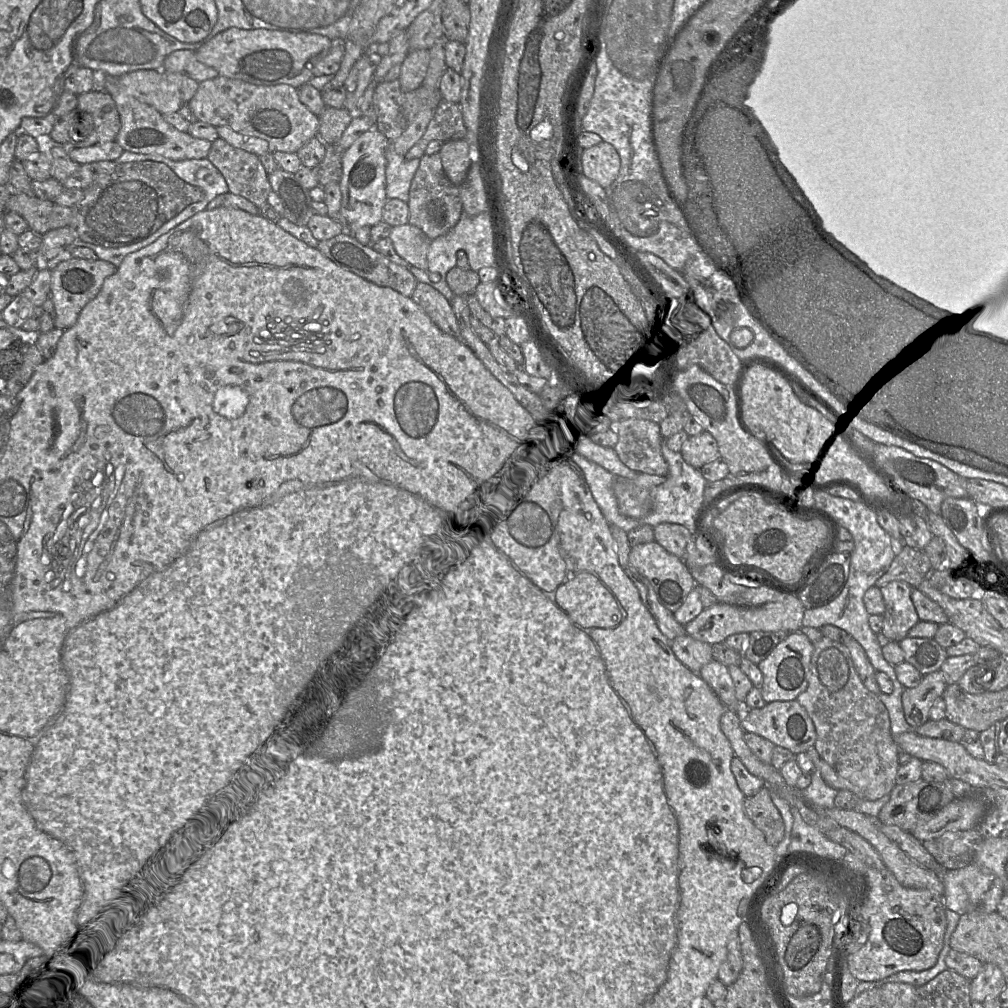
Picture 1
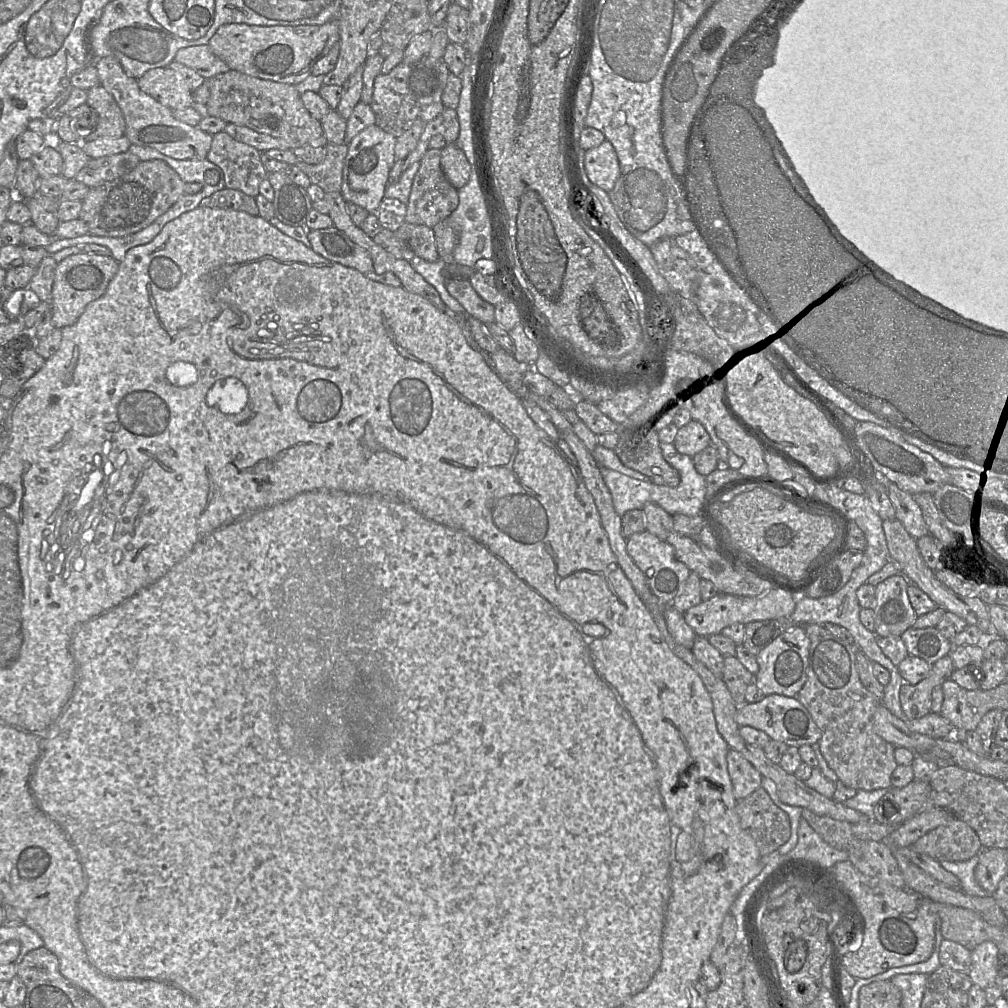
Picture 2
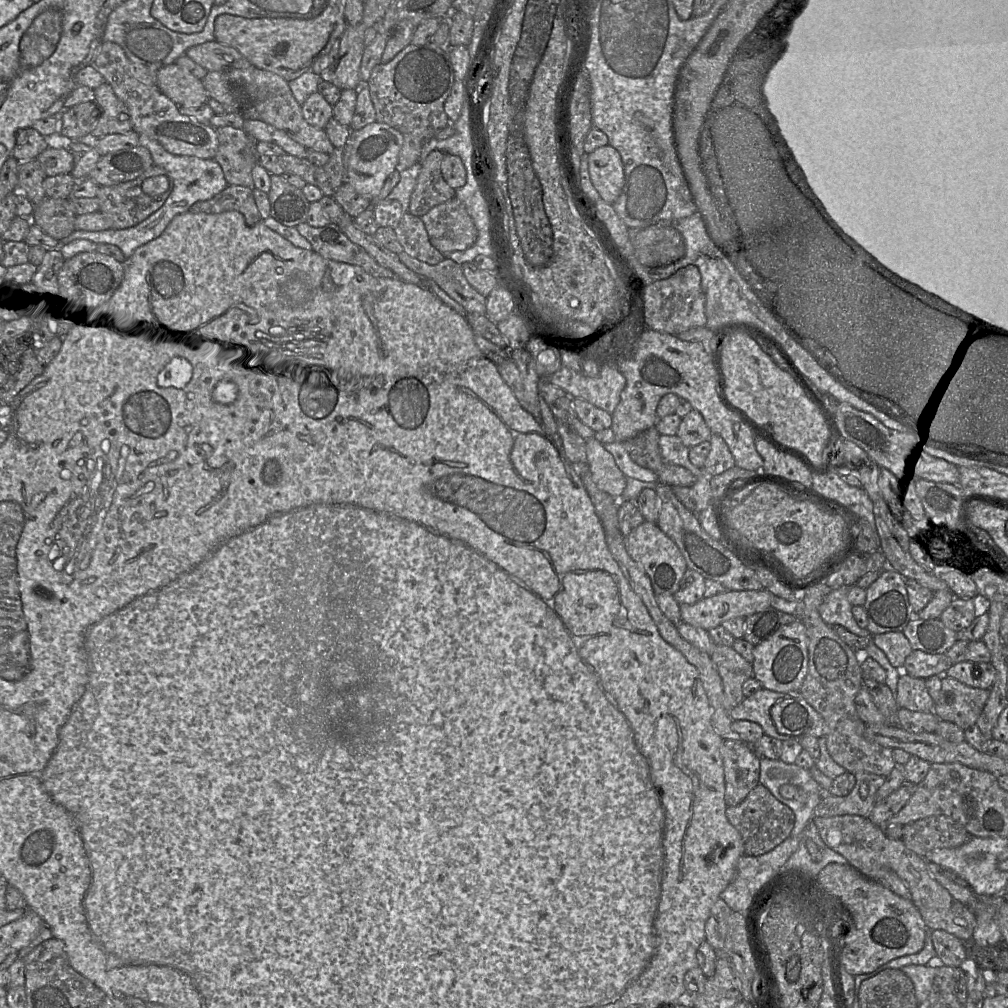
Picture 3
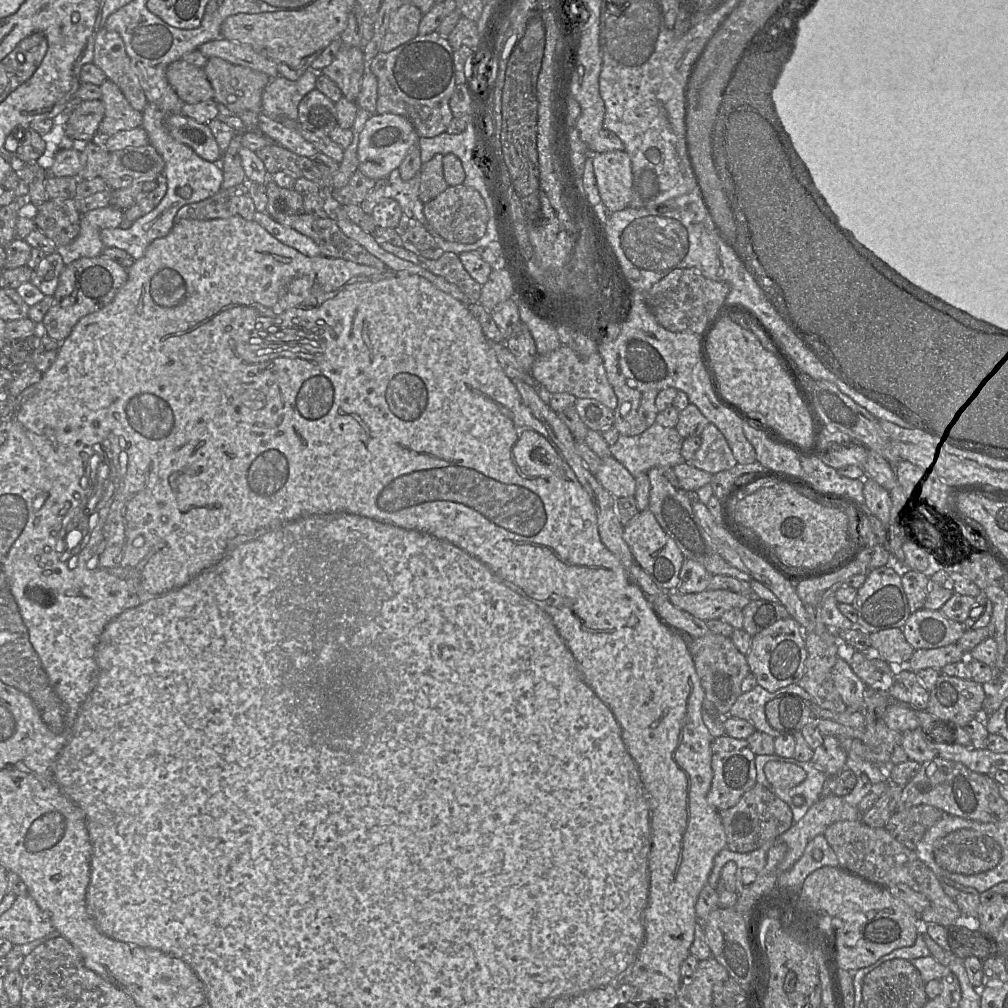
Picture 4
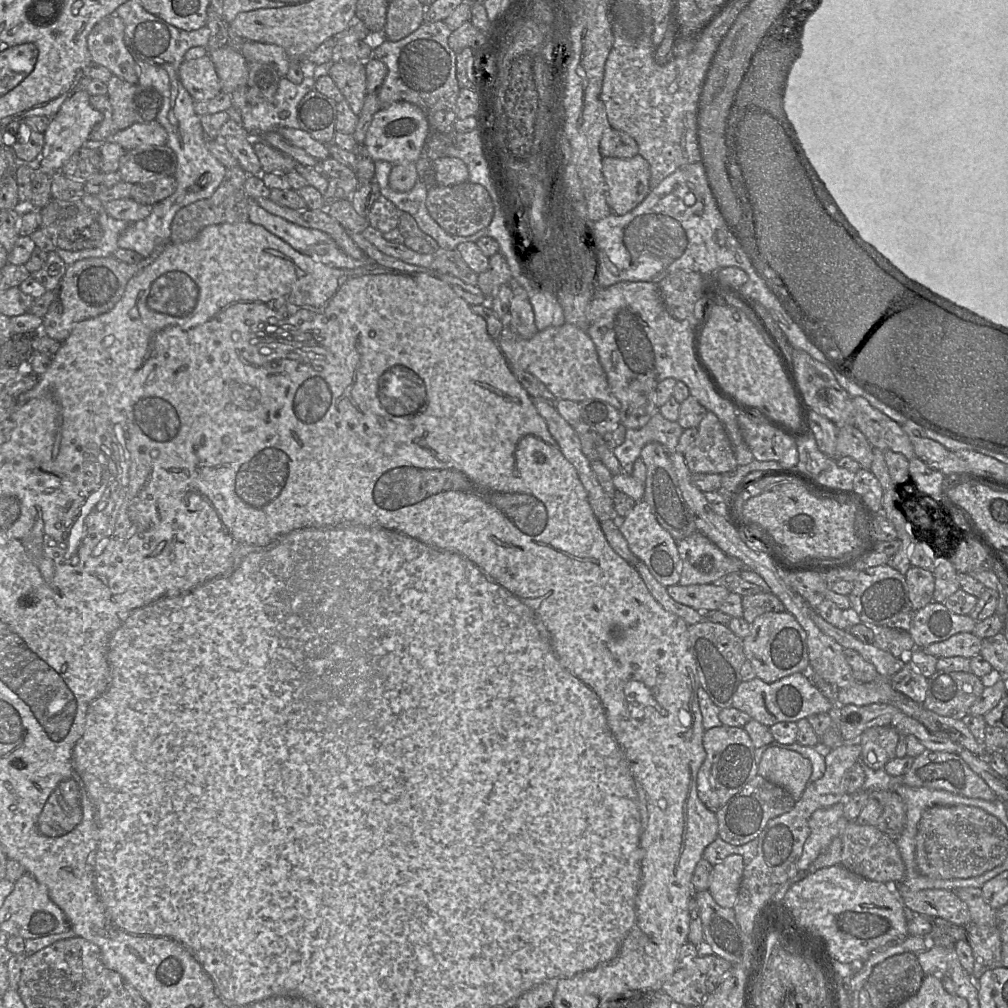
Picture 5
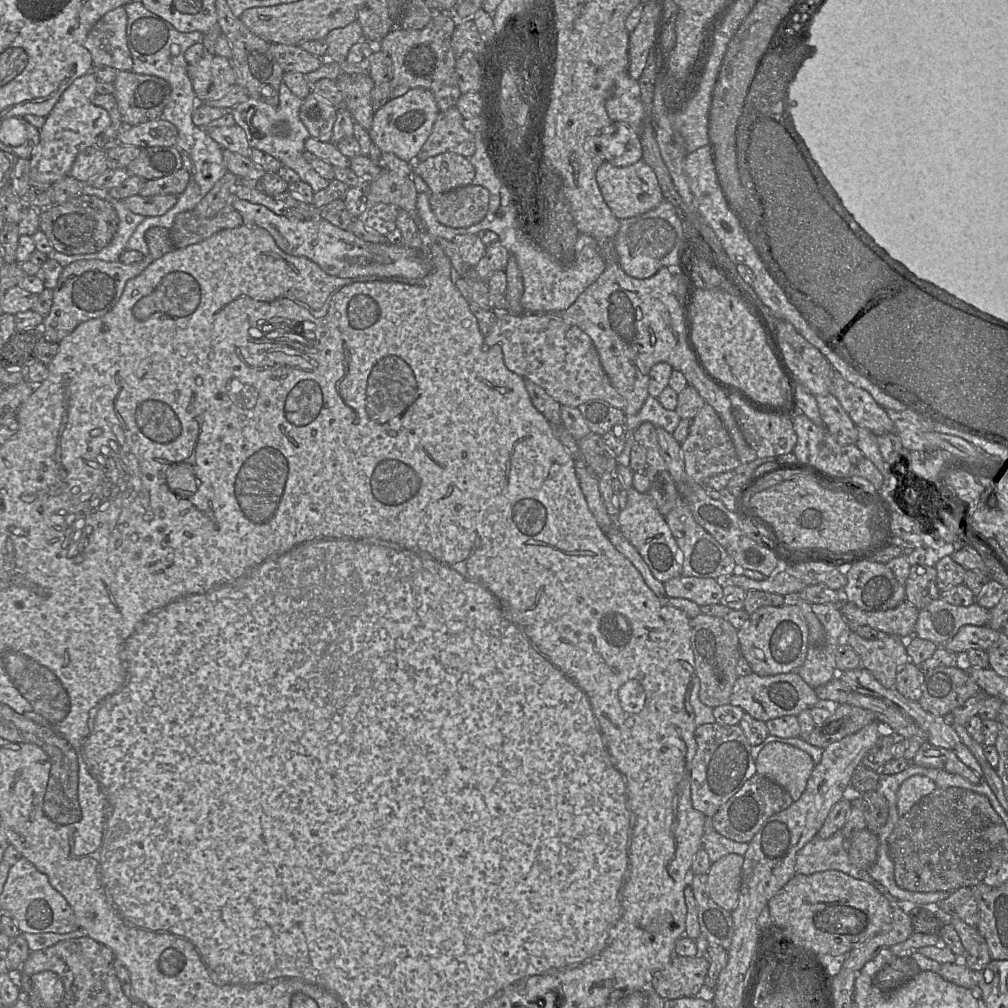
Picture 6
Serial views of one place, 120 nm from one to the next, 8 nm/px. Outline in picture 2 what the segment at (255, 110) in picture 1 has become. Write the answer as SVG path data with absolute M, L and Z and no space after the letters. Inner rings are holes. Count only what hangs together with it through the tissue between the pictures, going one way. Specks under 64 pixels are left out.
M231 69L205 81L210 91L205 104L209 116L284 140L290 150L298 150L308 144L323 144L325 147L329 143L324 140L321 122L305 108L295 85L265 80Z

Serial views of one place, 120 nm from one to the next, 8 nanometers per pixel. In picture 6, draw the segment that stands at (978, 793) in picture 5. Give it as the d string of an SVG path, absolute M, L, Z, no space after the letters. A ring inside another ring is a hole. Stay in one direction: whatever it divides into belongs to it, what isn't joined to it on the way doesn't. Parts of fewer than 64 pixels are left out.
M929 741L922 742L911 763L924 768L941 769L958 774L972 784L978 784L983 779L966 766L954 752L935 746Z

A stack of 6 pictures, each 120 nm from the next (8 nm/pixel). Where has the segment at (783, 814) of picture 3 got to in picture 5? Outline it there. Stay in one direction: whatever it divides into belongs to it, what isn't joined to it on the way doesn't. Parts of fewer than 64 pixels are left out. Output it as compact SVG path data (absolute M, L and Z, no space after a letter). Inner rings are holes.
M757 774L738 794L715 812L718 837L734 846L744 845L756 839L769 820L789 812L794 802L785 789Z

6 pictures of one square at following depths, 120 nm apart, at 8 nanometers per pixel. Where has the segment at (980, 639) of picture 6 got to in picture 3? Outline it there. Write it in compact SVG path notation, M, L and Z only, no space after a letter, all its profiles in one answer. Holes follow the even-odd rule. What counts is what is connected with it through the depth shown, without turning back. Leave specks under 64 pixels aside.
M913 650L901 670L914 678L927 679L934 675L944 675L952 665L945 653L929 654Z

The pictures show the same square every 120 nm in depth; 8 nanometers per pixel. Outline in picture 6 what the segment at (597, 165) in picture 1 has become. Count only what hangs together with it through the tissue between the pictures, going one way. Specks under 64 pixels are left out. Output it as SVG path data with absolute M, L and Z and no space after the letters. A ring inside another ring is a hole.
M643 160L625 167L603 162L597 169L596 181L604 201L619 220L646 213L664 199L655 172Z

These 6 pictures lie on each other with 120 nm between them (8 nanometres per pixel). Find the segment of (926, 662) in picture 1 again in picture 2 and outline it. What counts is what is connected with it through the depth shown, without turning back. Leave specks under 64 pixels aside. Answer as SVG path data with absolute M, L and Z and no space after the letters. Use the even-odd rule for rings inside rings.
M936 627L908 628L901 636L909 655L934 664L954 649L953 642L945 638Z

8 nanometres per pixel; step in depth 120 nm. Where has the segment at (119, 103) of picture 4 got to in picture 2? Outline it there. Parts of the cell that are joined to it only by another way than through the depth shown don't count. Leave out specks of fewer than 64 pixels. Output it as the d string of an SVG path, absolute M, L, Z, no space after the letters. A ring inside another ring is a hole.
M98 84L87 90L86 104L93 109L98 116L95 130L86 137L80 131L79 123L76 124L76 133L79 139L77 143L90 142L100 138L119 138L125 134L125 119L113 96Z

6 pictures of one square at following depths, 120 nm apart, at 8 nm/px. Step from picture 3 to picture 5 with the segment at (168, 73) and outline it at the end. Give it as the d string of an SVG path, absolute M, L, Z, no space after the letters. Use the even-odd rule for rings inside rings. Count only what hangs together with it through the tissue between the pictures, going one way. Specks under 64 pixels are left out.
M209 55L184 60L179 66L179 79L195 102L211 100L222 91L220 79Z

